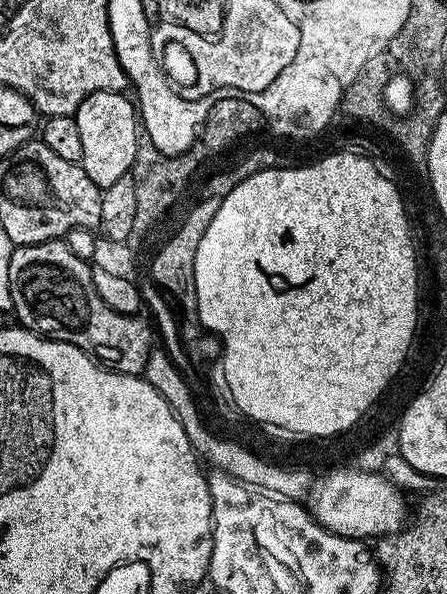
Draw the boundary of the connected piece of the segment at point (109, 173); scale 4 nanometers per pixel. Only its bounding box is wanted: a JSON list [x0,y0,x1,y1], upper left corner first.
[73,90,141,188]

